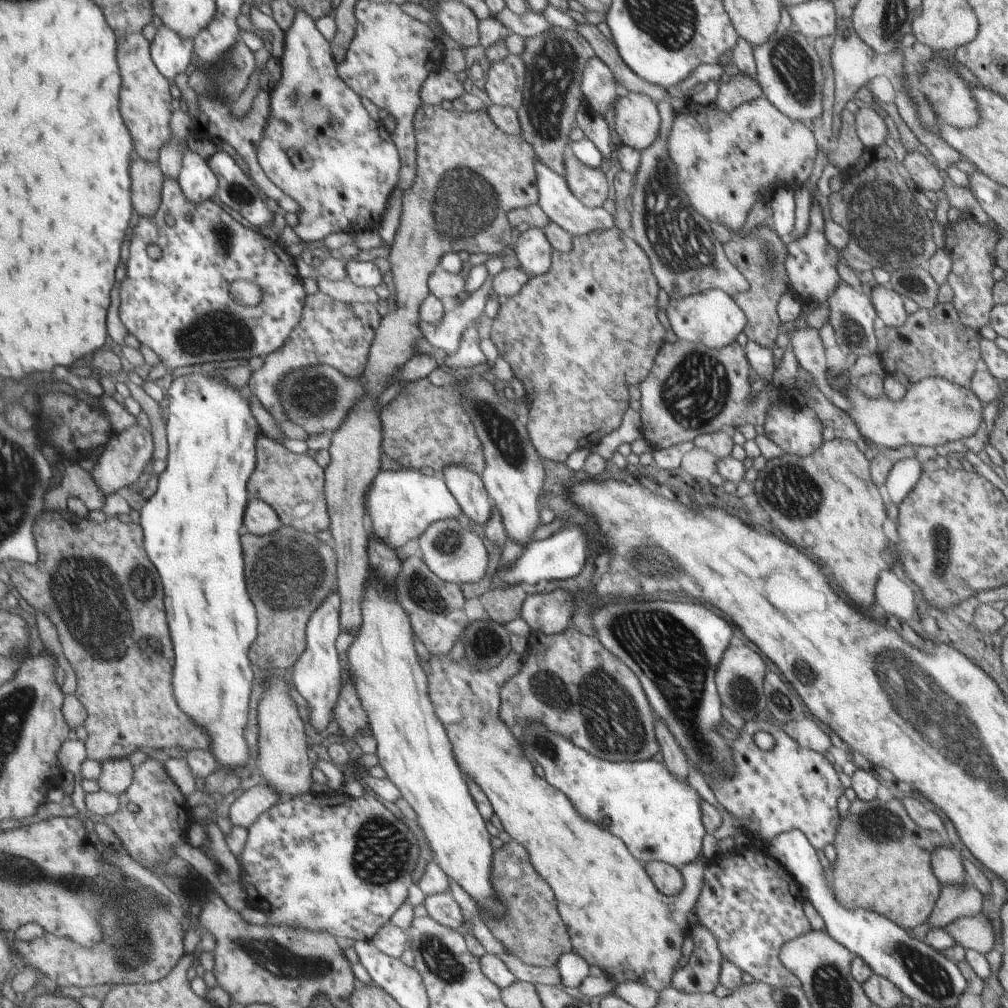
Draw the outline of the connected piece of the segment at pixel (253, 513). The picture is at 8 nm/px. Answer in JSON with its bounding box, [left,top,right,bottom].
[245,499,283,536]

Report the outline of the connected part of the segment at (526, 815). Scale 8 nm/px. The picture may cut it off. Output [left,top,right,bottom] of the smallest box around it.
[421,651,707,994]

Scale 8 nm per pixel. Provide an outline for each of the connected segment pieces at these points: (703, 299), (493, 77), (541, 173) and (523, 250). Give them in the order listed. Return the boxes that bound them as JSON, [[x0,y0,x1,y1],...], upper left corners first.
[[664,287,746,349],[484,55,524,111],[535,160,614,235],[513,226,553,278]]

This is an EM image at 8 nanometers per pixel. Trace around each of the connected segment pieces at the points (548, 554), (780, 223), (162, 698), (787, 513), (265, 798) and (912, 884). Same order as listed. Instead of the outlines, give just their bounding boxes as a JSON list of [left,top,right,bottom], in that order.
[[491,526,585,588],[768,187,794,244],[3,510,210,763],[752,437,887,607],[229,781,280,826],[830,800,944,930]]

